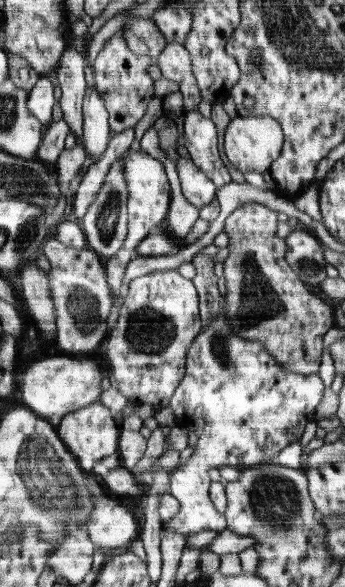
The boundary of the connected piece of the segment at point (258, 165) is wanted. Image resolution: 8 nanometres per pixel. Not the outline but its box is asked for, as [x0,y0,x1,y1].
[221,116,284,173]

